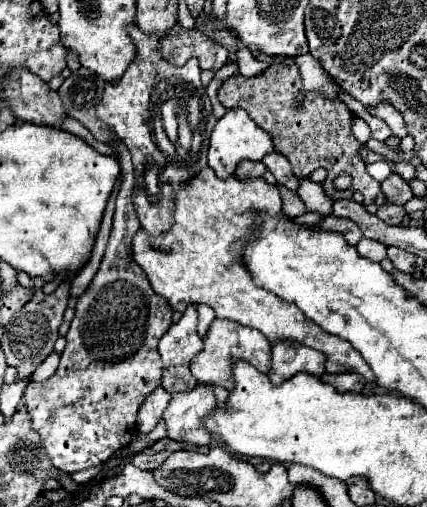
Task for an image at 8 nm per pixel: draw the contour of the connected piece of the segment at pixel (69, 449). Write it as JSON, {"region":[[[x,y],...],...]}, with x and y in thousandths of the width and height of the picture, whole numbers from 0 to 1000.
{"region":[[[281,276],[262,292],[286,331],[286,367],[272,391],[262,458],[258,458],[258,473],[253,473],[234,533],[215,548],[201,576],[183,588],[178,623],[155,659],[155,690],[141,702],[141,722],[131,738],[103,753],[75,750],[56,773],[66,813],[75,821],[84,852],[98,864],[98,880],[108,884],[112,903],[136,927],[155,935],[169,935],[169,931],[183,931],[225,915],[244,915],[253,903],[267,899],[267,892],[276,892],[281,884],[309,872],[309,860],[319,856],[319,817],[323,817],[328,797],[379,753],[370,671],[403,643],[403,607],[393,592],[384,584],[370,584],[356,572],[347,544],[314,517],[314,505],[309,505],[309,469],[323,458],[328,442],[323,442],[323,430],[304,394],[304,383],[314,371],[314,335],[309,335],[304,300]]]}

